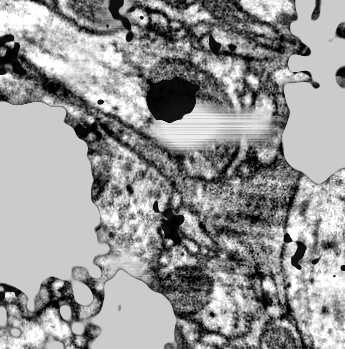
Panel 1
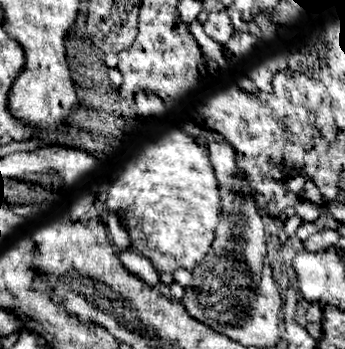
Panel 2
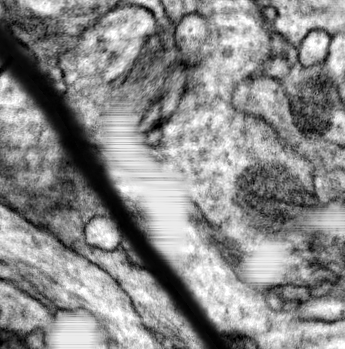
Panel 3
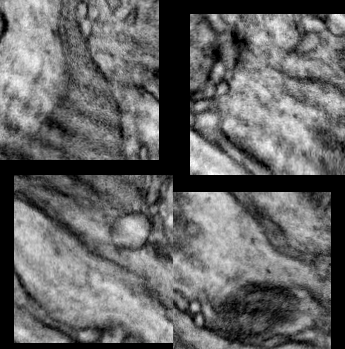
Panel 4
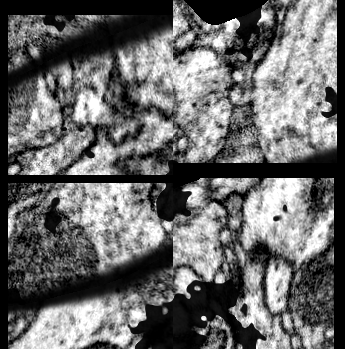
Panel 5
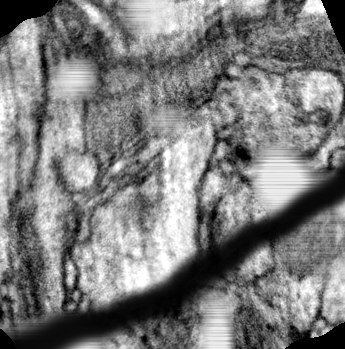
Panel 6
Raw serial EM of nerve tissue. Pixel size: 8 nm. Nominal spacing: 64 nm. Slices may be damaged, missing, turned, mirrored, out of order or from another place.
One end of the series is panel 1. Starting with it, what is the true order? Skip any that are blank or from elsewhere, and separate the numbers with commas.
1, 5, 3, 4, 6, 2

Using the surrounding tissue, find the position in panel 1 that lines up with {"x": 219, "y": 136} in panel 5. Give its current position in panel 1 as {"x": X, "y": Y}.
{"x": 249, "y": 245}

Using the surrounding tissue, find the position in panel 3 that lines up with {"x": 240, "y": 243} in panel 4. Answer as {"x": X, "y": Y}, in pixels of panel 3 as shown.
{"x": 202, "y": 280}

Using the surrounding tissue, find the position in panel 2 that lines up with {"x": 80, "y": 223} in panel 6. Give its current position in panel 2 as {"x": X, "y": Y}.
{"x": 103, "y": 222}

